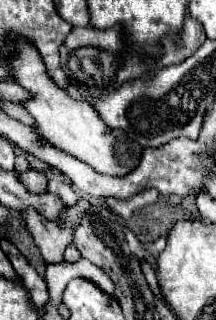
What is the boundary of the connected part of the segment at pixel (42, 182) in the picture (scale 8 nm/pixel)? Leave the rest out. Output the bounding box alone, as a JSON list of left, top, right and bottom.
[18,171,48,195]

